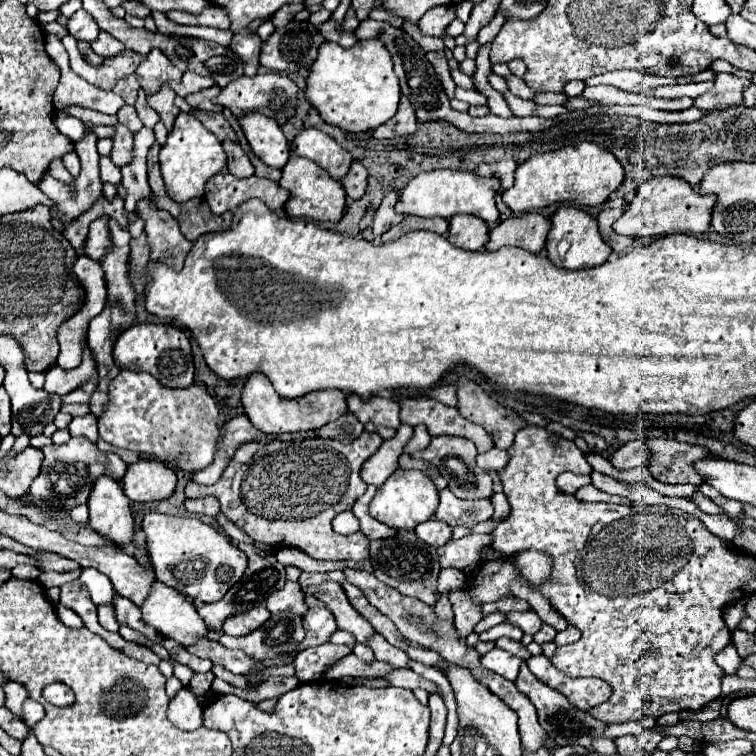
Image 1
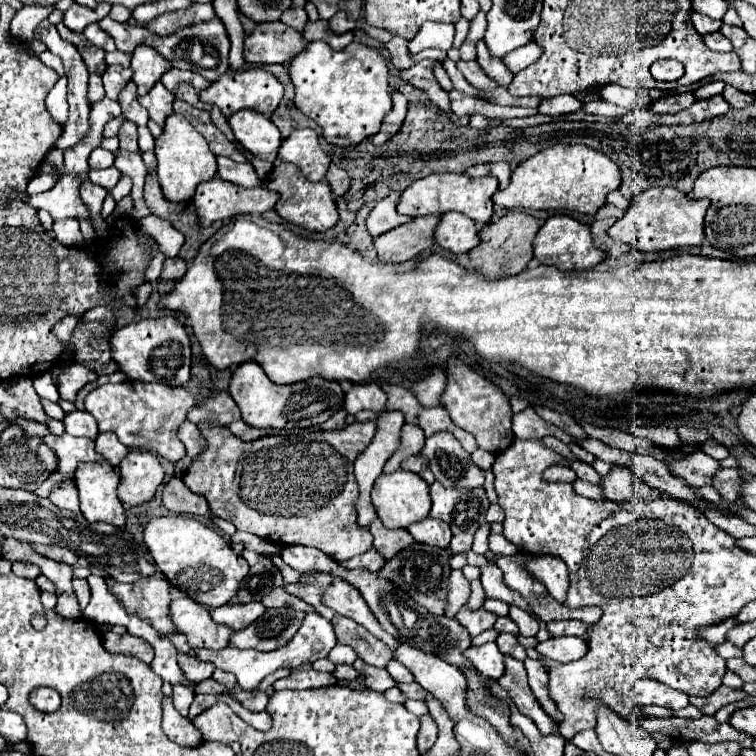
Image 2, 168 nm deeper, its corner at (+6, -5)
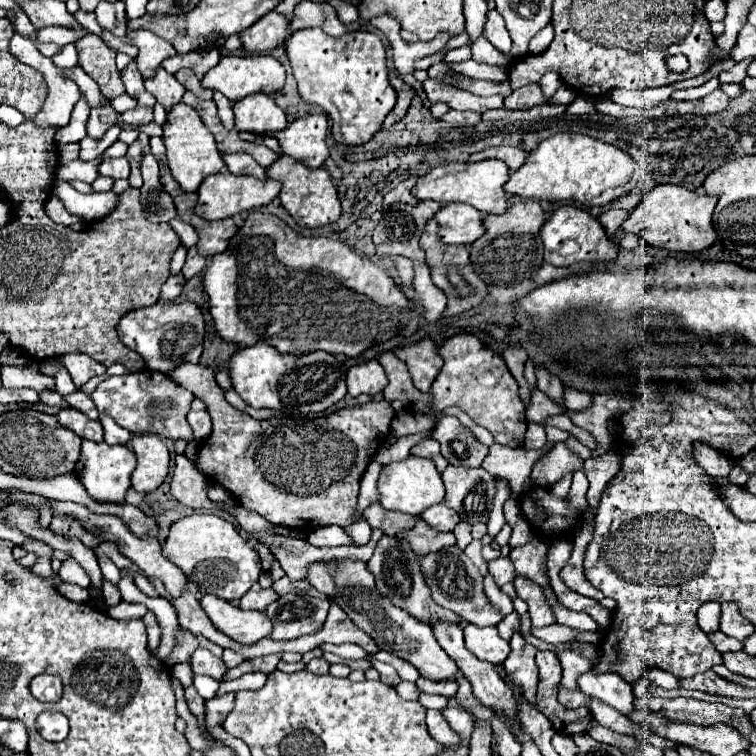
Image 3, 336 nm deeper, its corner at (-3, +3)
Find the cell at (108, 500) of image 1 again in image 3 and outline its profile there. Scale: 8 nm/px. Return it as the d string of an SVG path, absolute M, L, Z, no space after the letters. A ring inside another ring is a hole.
M83 439L81 457L75 465L75 475L81 479L81 483L85 483L85 489L93 499L105 503L123 503L125 493L131 485L133 469L135 469L135 453L127 445L107 445L105 441L95 443Z

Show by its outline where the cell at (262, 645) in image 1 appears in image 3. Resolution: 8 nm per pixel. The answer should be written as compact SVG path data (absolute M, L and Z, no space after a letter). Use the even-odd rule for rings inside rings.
M297 593L279 597L267 607L267 615L273 621L271 639L297 639L301 635L319 633L327 619L329 605L329 599L315 599Z

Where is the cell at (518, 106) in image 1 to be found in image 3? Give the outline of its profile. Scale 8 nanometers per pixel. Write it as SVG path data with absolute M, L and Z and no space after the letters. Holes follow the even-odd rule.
M473 59L463 61L463 63L449 63L449 69L453 73L471 77L471 79L485 79L485 81L505 81L507 79L507 69L505 67L491 67L491 65L481 65Z

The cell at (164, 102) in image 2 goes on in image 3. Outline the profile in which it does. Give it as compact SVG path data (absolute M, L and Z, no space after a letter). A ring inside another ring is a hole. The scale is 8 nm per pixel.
M161 67L157 69L155 77L145 79L145 87L165 107L165 111L169 111L175 103L179 103L185 93L185 87Z

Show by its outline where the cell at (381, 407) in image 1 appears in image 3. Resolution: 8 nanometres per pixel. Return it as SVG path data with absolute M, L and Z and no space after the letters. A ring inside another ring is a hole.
M377 359L353 365L347 371L347 389L349 389L349 395L353 397L361 393L377 395L385 389L385 385L387 385L387 375Z

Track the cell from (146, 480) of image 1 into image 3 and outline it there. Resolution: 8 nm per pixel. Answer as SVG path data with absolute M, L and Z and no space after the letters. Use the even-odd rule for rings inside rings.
M153 433L135 435L131 439L131 449L137 455L137 467L131 473L131 487L139 493L151 493L167 477L169 451Z

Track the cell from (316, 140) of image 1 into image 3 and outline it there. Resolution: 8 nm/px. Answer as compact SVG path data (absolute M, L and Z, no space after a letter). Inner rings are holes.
M307 115L289 123L285 129L275 133L275 139L281 145L281 151L307 167L321 167L329 157L329 149L325 143L327 137L327 117Z

